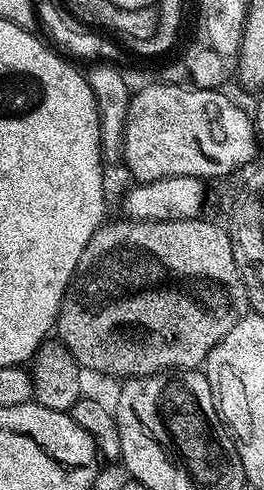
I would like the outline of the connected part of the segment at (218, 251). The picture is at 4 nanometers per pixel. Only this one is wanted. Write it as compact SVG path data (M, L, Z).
M121 217L118 223L106 222L93 234L91 241L87 241L87 249L83 249L83 257L79 257L79 265L75 269L73 279L69 282L69 288L65 290L61 311L57 315L55 335L71 353L78 367L86 372L98 371L101 375L118 375L118 380L124 381L143 375L155 375L159 371L200 368L205 358L209 356L210 349L241 320L241 316L246 314L246 311L245 283L241 280L241 274L235 265L231 237L222 224L220 227L217 223L208 223L205 217L163 221Z

